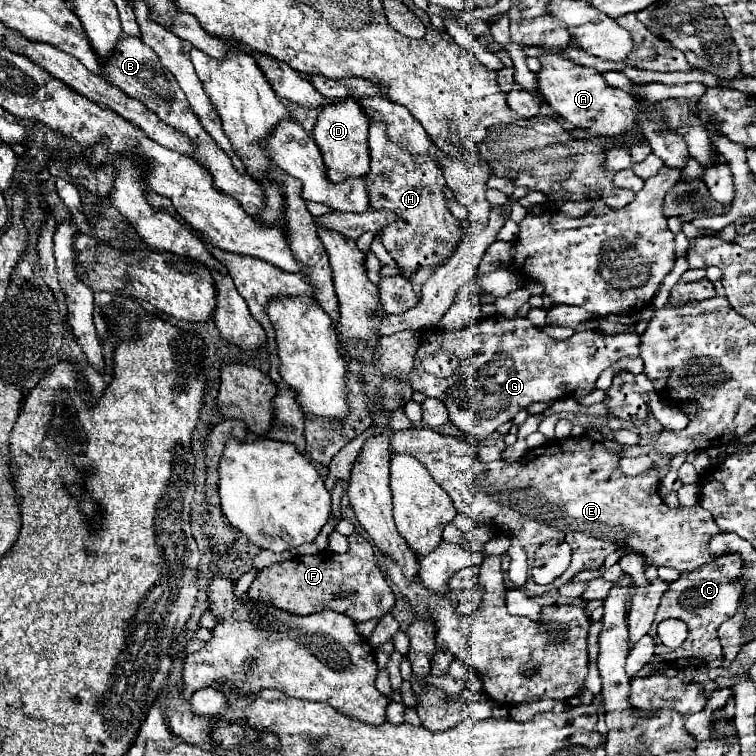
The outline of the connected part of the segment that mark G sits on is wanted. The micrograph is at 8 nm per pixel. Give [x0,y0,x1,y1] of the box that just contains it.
[407,328,639,436]

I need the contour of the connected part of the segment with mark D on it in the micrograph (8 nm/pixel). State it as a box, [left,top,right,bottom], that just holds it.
[313,98,369,182]

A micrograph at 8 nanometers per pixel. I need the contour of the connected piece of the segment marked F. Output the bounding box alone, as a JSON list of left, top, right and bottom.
[247,534,395,622]

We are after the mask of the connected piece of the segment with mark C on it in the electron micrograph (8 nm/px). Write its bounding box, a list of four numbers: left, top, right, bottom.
[649,554,741,668]

